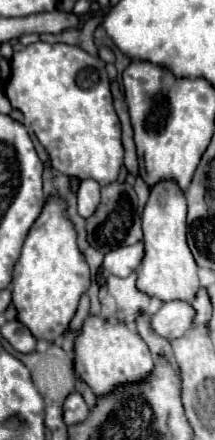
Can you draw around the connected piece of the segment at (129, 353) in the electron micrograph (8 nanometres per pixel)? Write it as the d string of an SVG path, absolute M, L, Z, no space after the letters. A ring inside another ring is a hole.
M88 316L80 336L74 342L74 368L76 374L90 386L90 390L102 398L102 394L110 394L114 386L124 386L126 382L142 382L142 378L154 370L154 360L146 342L126 324L106 322L100 316Z

